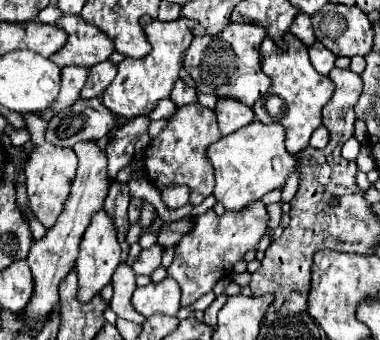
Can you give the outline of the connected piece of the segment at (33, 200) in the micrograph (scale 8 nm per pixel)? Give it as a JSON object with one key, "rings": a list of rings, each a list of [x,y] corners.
{"rings":[[[22,115],[28,131],[34,131],[30,135],[32,141],[32,151],[28,157],[28,163],[24,167],[26,173],[26,185],[28,185],[28,199],[30,199],[30,207],[36,215],[36,219],[50,229],[56,223],[56,217],[62,213],[64,209],[64,201],[68,199],[68,189],[72,187],[72,177],[76,177],[76,153],[72,149],[64,149],[64,147],[56,147],[44,141],[44,127],[46,121],[42,121],[38,115]]]}

